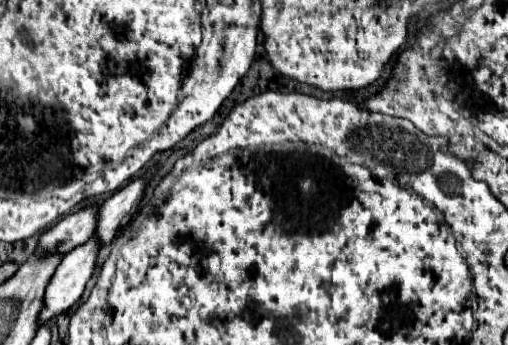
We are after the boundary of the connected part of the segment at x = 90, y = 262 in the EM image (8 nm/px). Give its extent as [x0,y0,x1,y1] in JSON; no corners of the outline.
[40,236,102,324]

